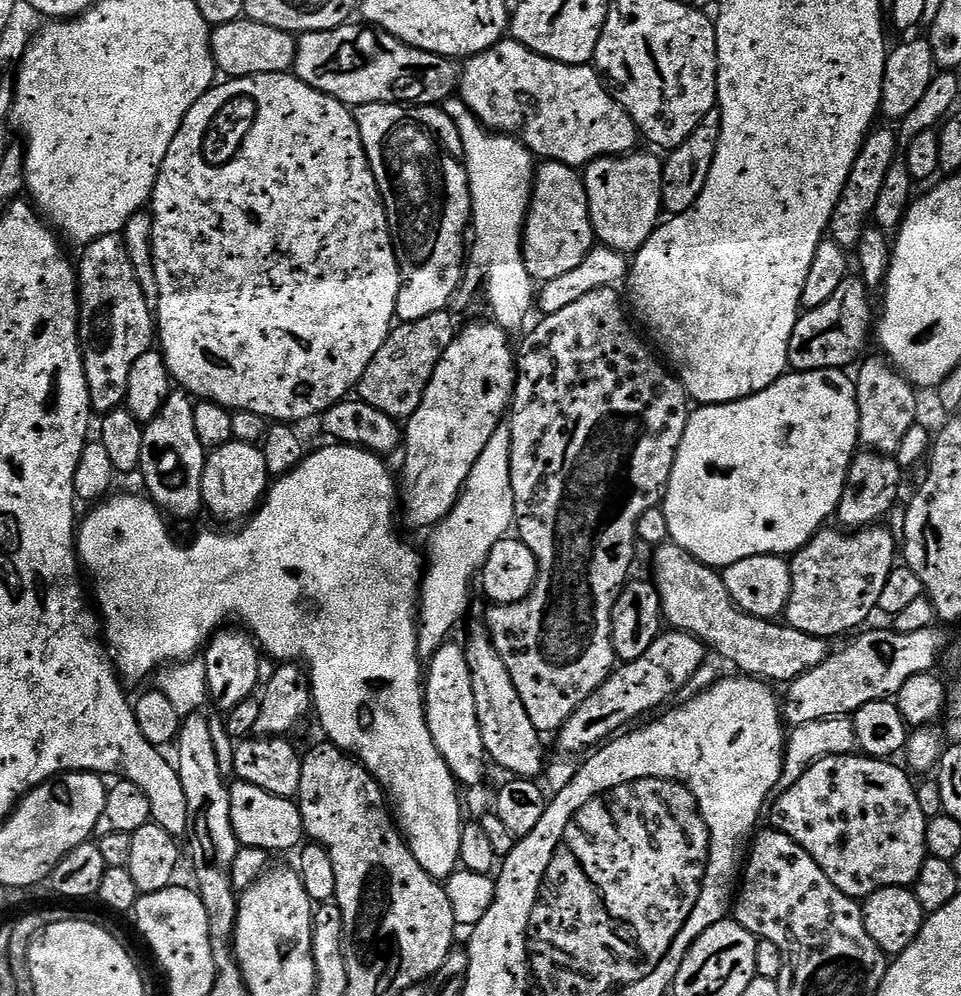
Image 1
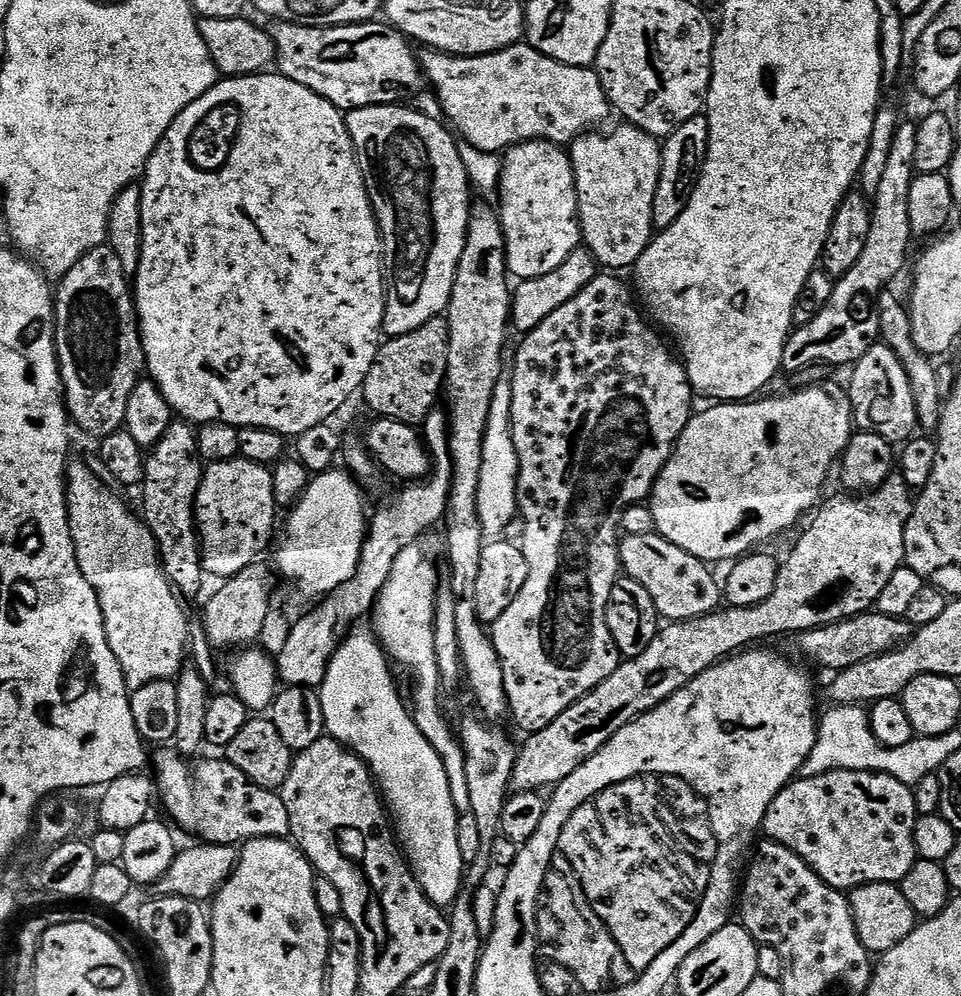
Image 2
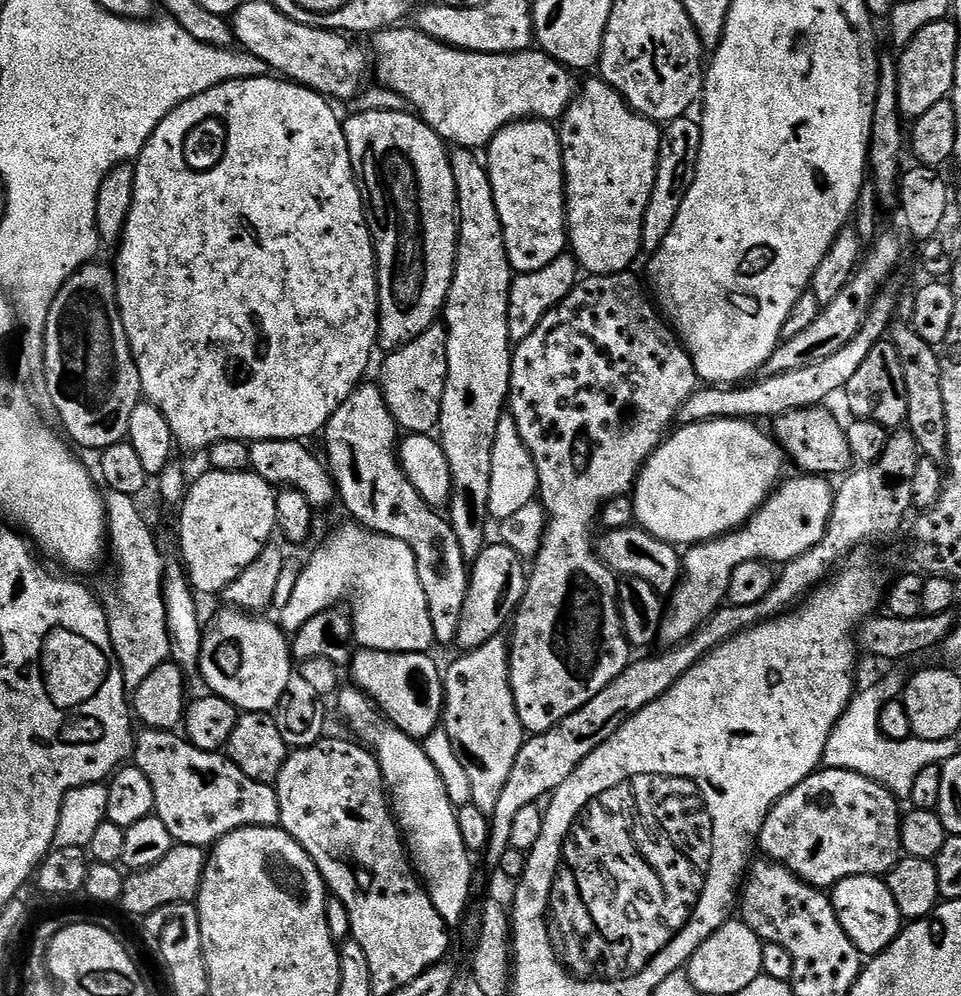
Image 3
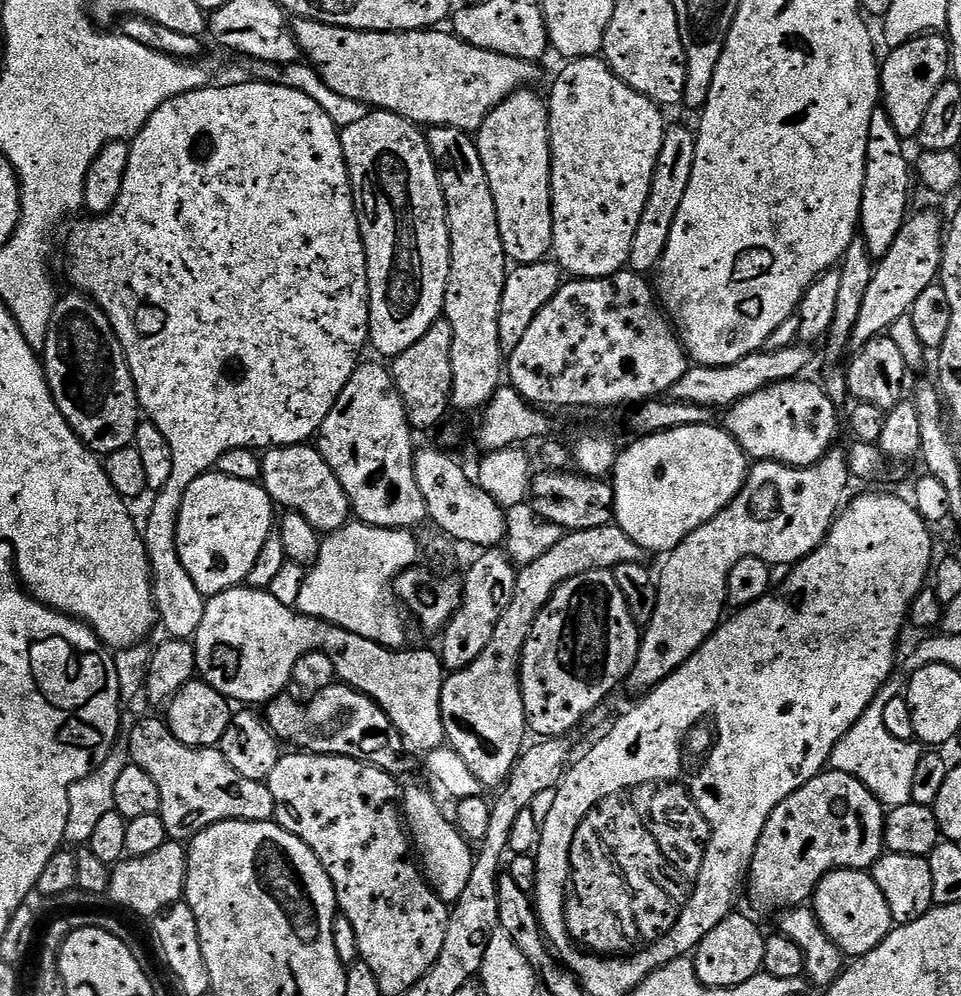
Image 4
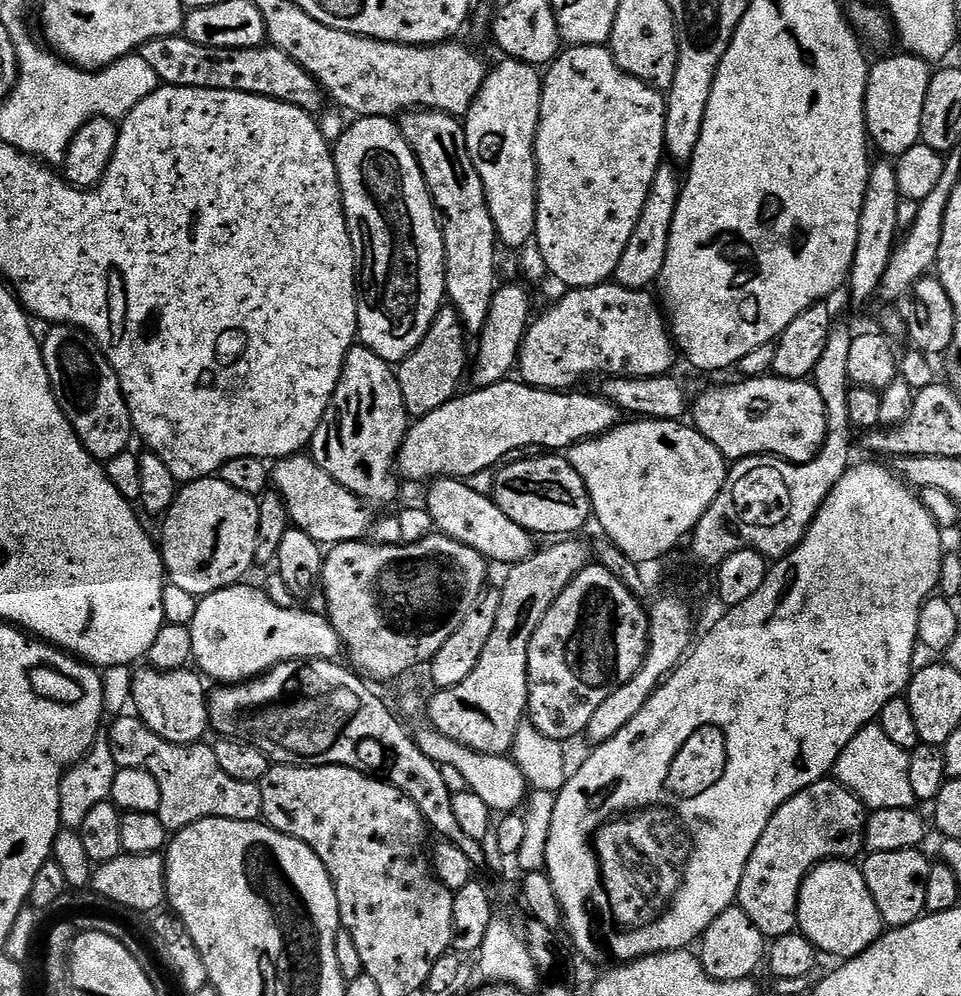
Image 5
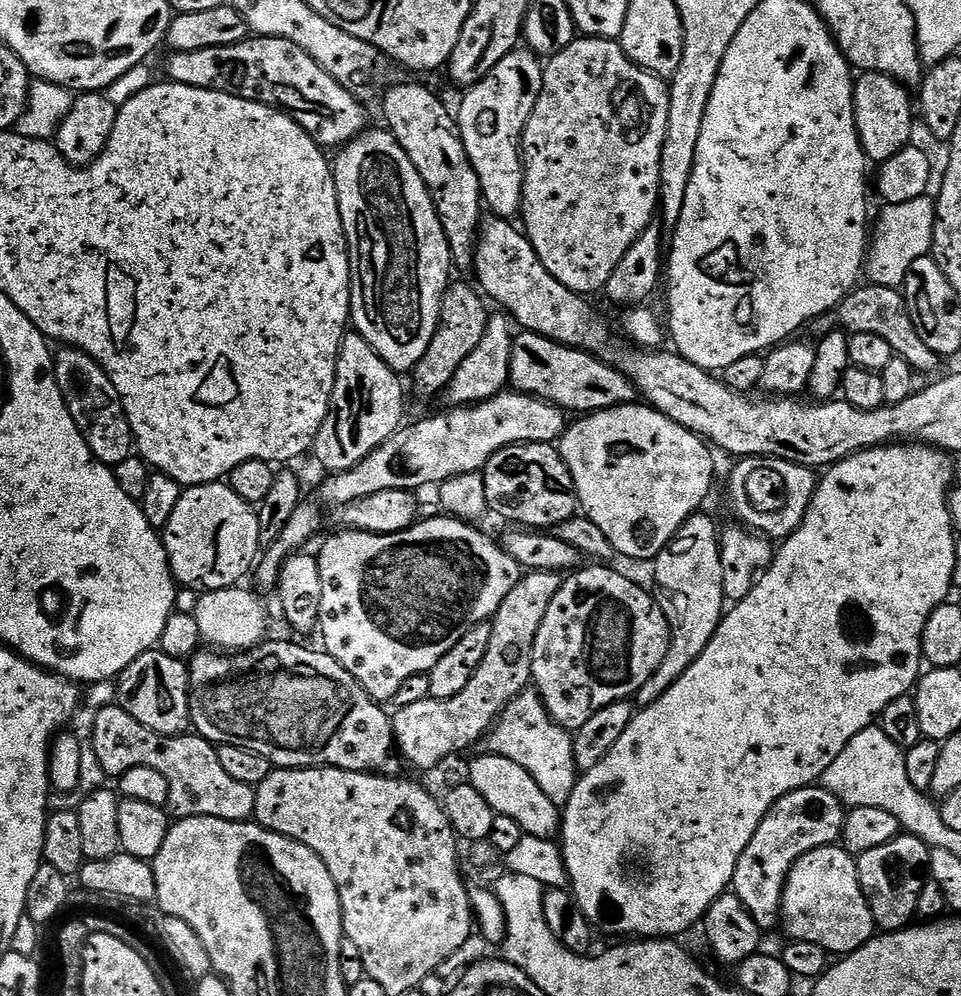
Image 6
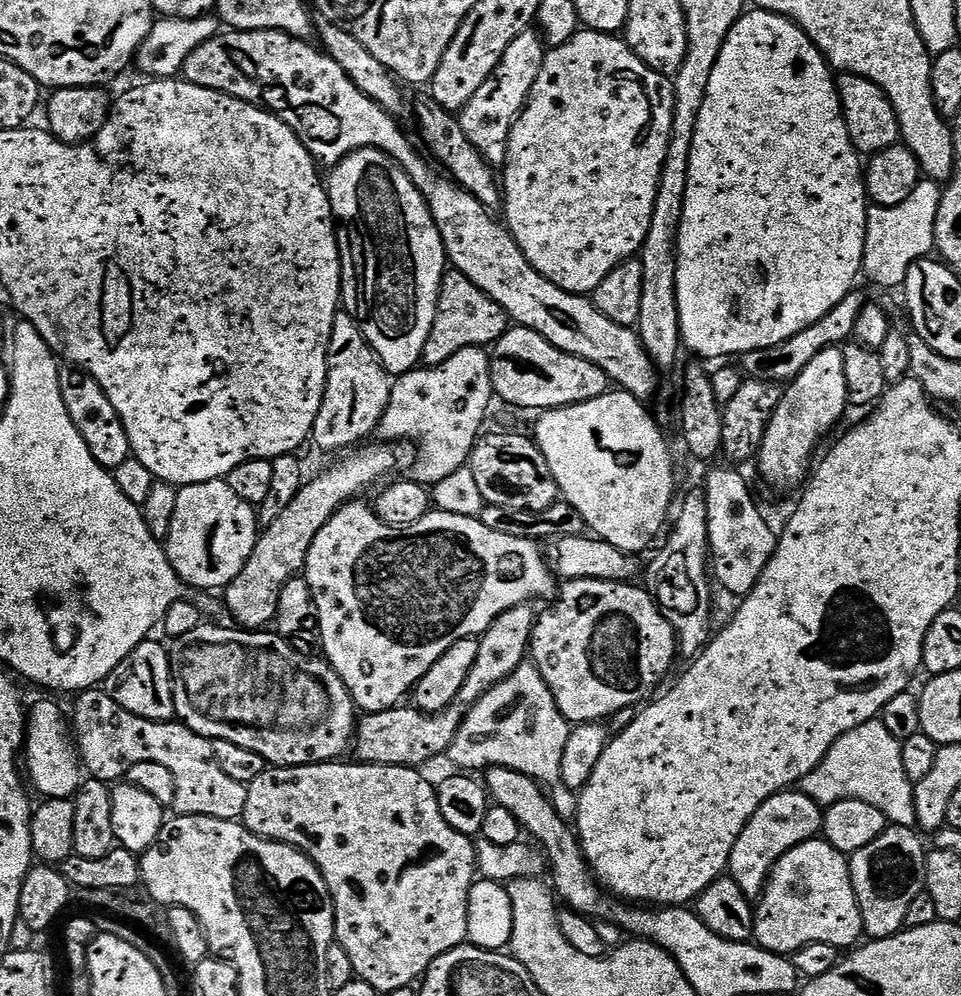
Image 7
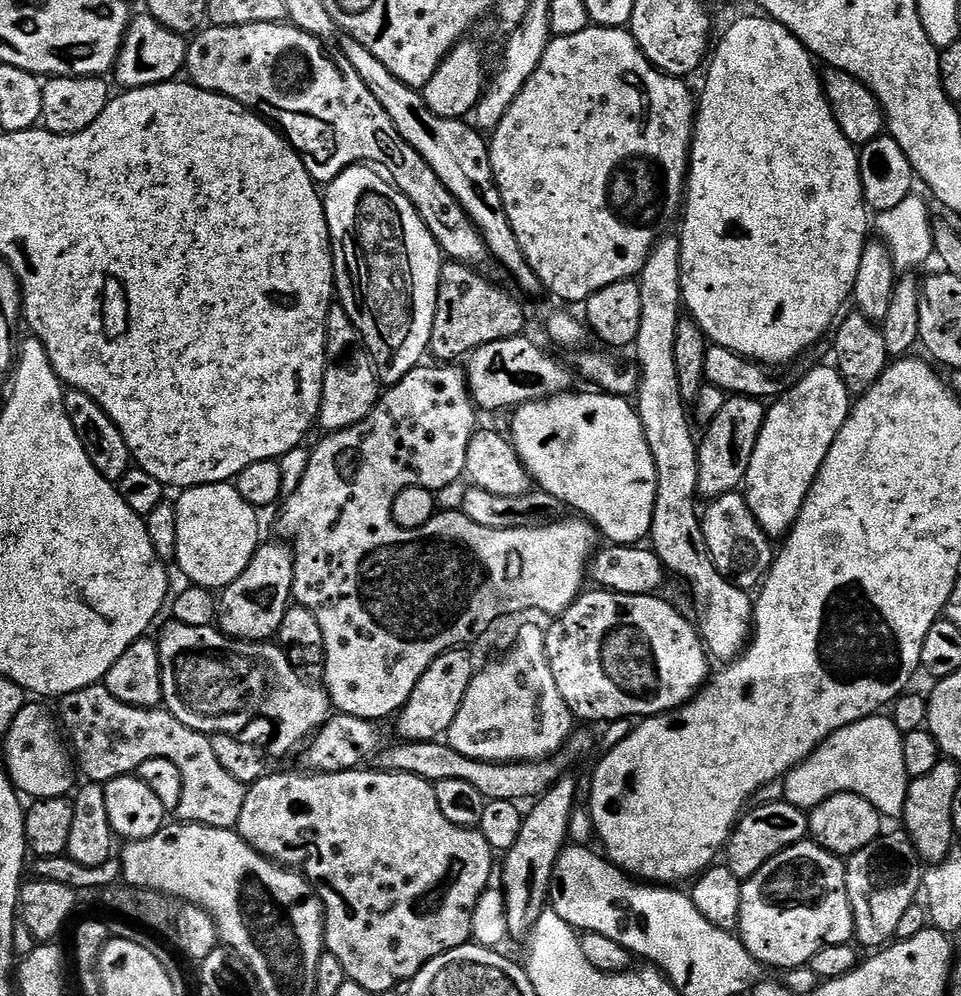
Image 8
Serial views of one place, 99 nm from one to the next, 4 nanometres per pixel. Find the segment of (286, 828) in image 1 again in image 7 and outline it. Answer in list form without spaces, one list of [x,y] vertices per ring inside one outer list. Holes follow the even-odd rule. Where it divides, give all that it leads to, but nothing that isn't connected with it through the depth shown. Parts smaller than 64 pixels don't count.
[[[103,690],[81,692],[75,700],[74,739],[83,767],[91,779],[114,784],[125,779],[130,768],[139,762],[158,762],[174,774],[176,793],[171,811],[175,815],[235,821],[243,817],[247,787],[242,782],[234,782],[234,778],[218,766],[211,740],[175,719],[138,718],[138,714],[130,714],[130,710],[122,710],[122,706]]]

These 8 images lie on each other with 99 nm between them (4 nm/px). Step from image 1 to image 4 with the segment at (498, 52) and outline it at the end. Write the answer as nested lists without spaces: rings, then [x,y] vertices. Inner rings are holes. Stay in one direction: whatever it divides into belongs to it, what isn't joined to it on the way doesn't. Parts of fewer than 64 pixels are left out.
[[[293,19],[290,24],[299,55],[316,69],[320,80],[344,98],[367,105],[369,109],[392,112],[417,126],[453,128],[469,134],[479,132],[482,122],[510,94],[535,85],[540,72],[531,60],[510,58],[506,54],[484,52],[470,46],[451,31],[363,32],[342,26],[330,26],[313,20]]]

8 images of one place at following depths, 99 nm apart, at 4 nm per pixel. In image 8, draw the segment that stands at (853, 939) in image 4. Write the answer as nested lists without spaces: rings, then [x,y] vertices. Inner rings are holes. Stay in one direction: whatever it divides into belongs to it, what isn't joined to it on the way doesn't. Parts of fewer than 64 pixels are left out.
[[[801,842],[790,846],[786,850],[782,850],[778,854],[774,854],[774,858],[770,858],[770,862],[766,862],[766,866],[762,866],[762,870],[755,872],[750,879],[743,881],[740,885],[740,889],[742,890],[742,906],[740,907],[740,919],[738,921],[738,935],[742,943],[746,946],[746,950],[762,966],[768,967],[769,964],[772,968],[787,970],[811,965],[814,954],[818,954],[818,950],[822,950],[826,946],[838,946],[839,944],[849,943],[853,939],[856,927],[854,926],[854,918],[852,917],[850,898],[846,890],[847,873],[848,870],[845,861],[841,857],[828,852],[821,844],[815,842]]]

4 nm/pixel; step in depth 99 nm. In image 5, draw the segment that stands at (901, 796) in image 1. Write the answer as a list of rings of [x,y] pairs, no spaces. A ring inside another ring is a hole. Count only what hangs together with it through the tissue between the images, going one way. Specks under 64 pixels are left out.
[[[825,778],[814,782],[806,790],[802,790],[798,794],[794,794],[787,800],[775,814],[770,818],[770,822],[766,826],[766,830],[762,830],[762,838],[758,838],[758,846],[754,846],[754,854],[750,854],[750,862],[746,862],[746,870],[742,870],[742,882],[738,886],[738,894],[736,895],[736,904],[746,914],[746,918],[750,918],[750,922],[754,922],[754,926],[758,926],[758,930],[769,941],[782,938],[786,934],[797,931],[796,923],[796,903],[798,902],[798,894],[802,882],[808,876],[809,872],[818,864],[823,864],[825,860],[847,860],[851,861],[852,856],[859,857],[865,851],[864,847],[864,822],[866,819],[866,809],[862,801],[860,801],[849,788],[843,788],[836,783],[835,779]]]

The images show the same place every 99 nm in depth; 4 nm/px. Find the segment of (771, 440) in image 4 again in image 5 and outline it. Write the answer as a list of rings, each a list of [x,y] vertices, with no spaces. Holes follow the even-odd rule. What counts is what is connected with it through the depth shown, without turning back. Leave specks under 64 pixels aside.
[[[775,374],[766,376],[754,376],[739,381],[741,384],[724,384],[721,388],[708,388],[700,397],[693,399],[690,404],[690,420],[696,431],[702,433],[724,455],[725,461],[735,462],[745,460],[747,456],[777,456],[779,460],[789,460],[792,464],[805,464],[815,460],[828,439],[828,408],[822,402],[822,394],[818,394],[815,383],[811,379],[787,380]]]

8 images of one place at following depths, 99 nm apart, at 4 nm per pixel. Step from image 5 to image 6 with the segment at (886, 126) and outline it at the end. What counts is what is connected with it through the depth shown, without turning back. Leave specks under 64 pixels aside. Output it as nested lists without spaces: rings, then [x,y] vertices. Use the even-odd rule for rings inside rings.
[[[860,72],[855,77],[852,85],[852,97],[854,98],[854,122],[858,130],[858,138],[860,145],[864,151],[864,155],[868,157],[873,165],[879,166],[886,163],[890,158],[894,158],[894,154],[898,154],[898,150],[909,147],[913,143],[912,140],[912,116],[914,120],[914,100],[908,97],[909,89],[905,85],[900,84],[894,78],[890,78],[886,74],[878,74],[877,72]]]

